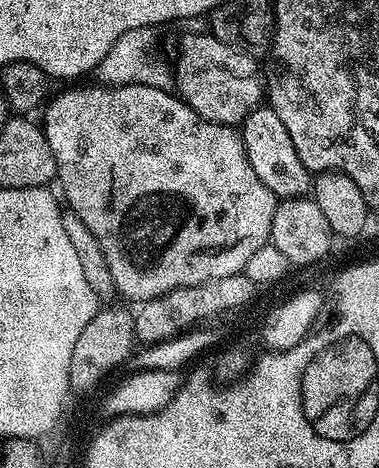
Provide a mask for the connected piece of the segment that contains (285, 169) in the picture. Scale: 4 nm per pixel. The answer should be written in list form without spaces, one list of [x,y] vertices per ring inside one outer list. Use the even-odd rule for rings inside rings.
[[[258,106],[245,115],[239,125],[241,141],[247,150],[247,162],[251,162],[251,170],[259,174],[259,182],[267,186],[279,198],[301,198],[310,191],[311,173],[299,162],[299,154],[295,154],[295,144],[291,142],[291,134],[287,134],[287,126],[279,122],[279,114],[268,106]]]

